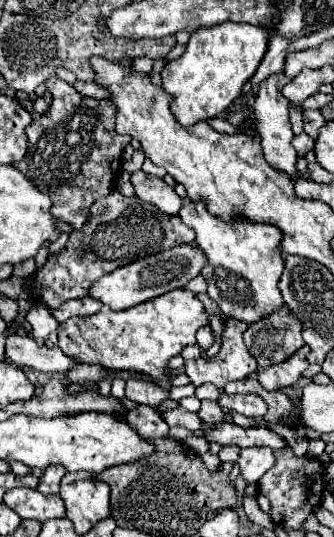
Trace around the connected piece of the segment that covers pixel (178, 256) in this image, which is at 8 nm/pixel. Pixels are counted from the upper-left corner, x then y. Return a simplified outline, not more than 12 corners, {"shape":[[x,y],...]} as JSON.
{"shape":[[197,246],[135,260],[89,296],[127,310],[185,288],[207,262]]}

